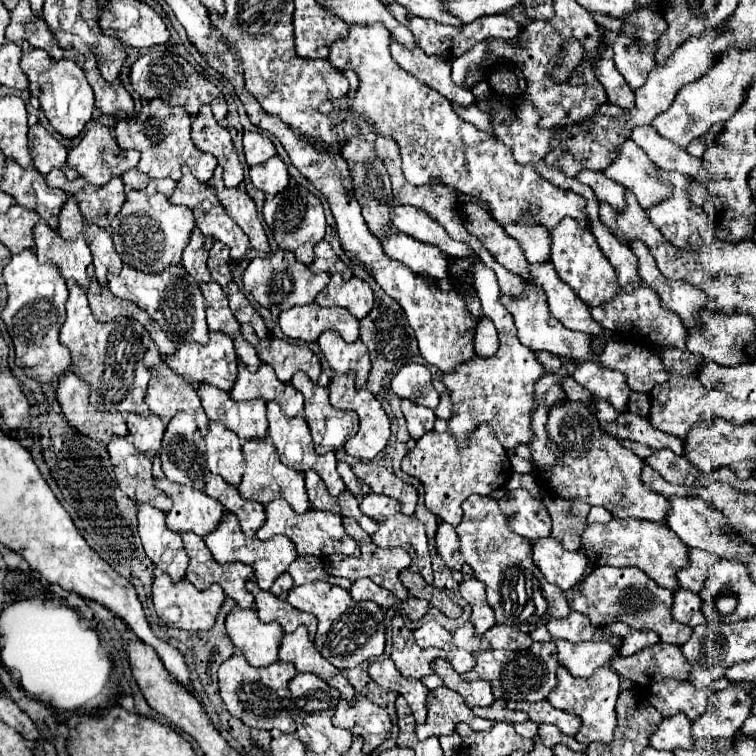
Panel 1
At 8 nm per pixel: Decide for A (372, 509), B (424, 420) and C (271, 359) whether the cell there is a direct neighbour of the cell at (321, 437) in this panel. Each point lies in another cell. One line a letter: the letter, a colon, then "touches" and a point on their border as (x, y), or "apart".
A: apart
B: apart
C: touches (306, 374)

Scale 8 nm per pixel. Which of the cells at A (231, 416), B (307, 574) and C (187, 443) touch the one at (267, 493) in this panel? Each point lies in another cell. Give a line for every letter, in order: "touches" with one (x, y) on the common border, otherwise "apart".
A: touches (255, 439)
B: apart
C: touches (243, 464)

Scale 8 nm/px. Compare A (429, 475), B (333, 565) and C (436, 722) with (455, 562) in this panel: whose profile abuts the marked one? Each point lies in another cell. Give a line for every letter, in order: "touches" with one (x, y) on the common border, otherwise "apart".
A: touches (447, 523)
B: apart
C: apart

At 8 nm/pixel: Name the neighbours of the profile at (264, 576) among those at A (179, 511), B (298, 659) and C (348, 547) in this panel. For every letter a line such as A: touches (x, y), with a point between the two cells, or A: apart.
A: touches (217, 526)
B: apart
C: touches (278, 535)

